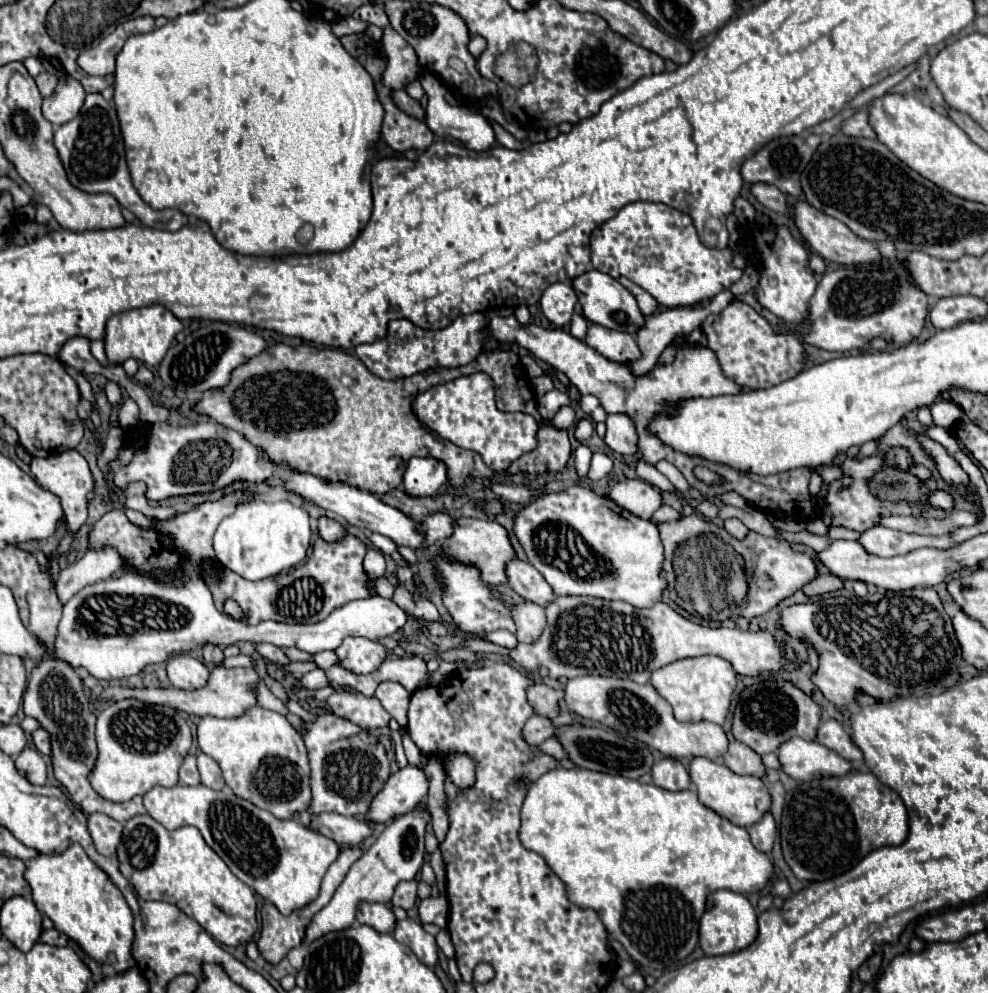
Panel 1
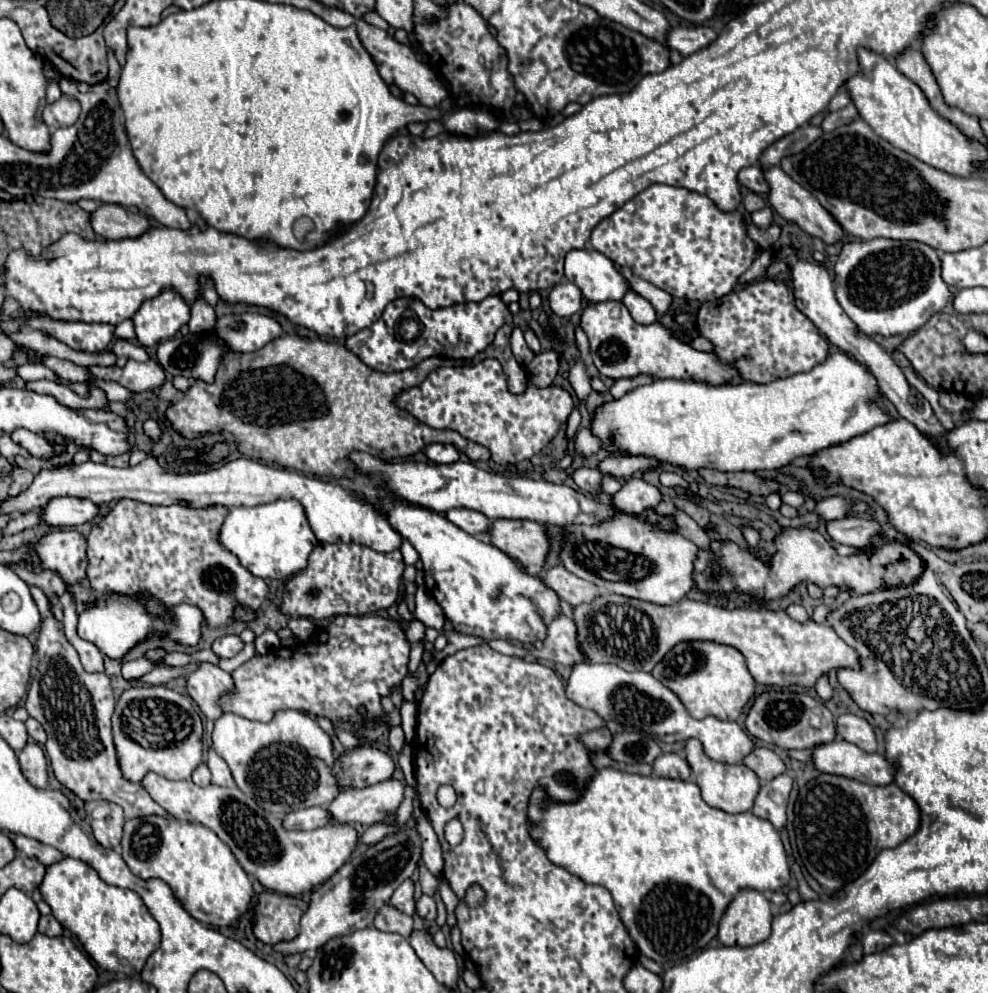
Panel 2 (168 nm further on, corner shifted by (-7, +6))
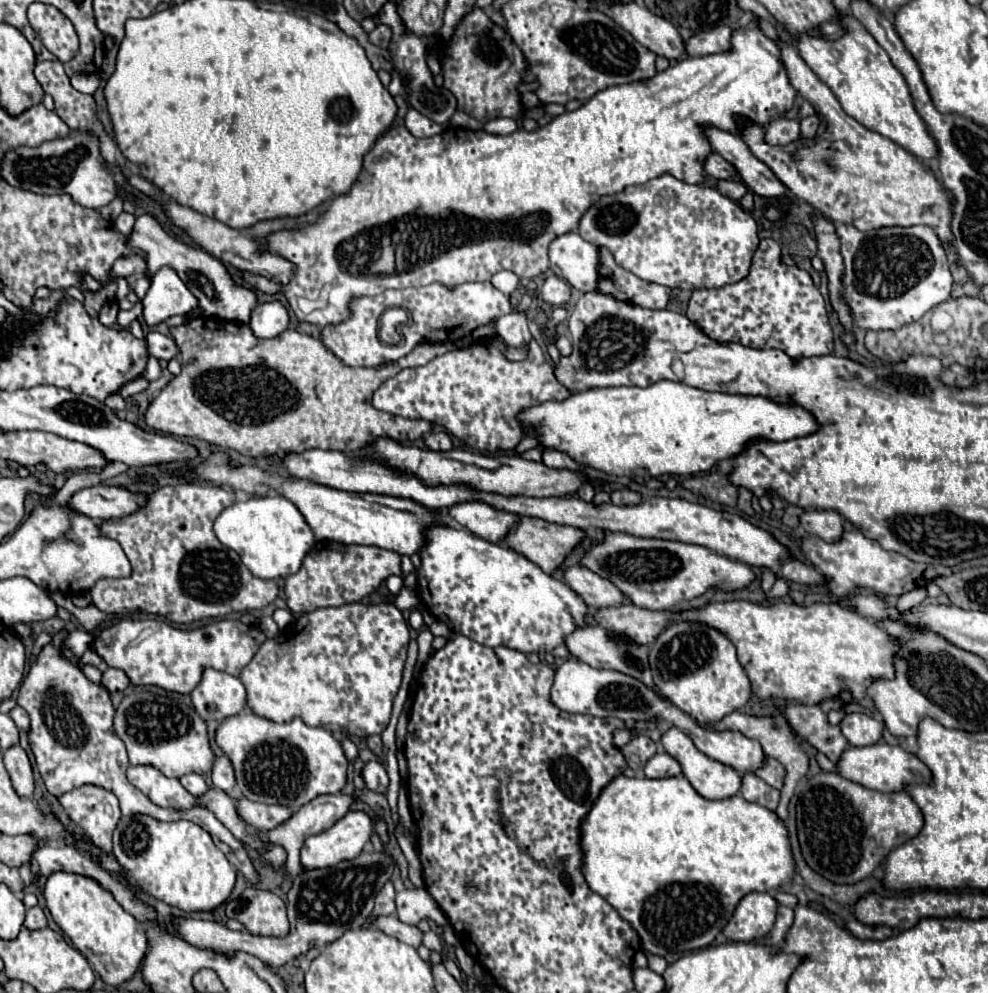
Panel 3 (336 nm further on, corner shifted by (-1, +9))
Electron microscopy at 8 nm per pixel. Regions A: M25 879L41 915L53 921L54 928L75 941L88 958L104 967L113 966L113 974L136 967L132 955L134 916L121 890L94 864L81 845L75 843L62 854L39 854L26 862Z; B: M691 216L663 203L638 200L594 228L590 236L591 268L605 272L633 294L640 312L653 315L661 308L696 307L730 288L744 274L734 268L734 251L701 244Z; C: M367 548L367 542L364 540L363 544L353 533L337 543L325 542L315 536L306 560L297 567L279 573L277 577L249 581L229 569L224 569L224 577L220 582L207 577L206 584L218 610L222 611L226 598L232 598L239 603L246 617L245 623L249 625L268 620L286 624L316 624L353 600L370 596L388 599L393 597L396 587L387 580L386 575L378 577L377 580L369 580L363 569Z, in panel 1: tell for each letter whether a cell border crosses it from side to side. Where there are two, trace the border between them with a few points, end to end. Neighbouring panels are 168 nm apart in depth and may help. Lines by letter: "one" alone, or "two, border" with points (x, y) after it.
A: one
B: two, border (617, 278), (624, 276), (640, 285), (661, 307)
C: one

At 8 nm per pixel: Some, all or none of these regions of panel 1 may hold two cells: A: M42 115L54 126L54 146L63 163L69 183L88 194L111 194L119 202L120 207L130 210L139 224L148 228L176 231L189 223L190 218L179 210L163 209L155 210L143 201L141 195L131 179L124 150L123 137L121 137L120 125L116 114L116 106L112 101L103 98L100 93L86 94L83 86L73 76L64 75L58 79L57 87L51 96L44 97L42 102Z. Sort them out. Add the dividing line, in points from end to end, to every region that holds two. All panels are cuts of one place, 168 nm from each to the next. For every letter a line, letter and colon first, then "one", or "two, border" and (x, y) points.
A: two, border (86, 94), (79, 113), (54, 129)

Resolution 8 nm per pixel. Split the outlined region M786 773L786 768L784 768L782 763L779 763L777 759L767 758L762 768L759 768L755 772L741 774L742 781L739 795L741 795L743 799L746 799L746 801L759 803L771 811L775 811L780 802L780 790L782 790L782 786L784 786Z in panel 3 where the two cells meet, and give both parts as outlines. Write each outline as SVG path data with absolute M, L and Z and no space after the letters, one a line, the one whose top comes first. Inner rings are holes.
M767 758L762 768L755 771L758 778L763 779L763 782L778 790L782 790L782 786L784 786L786 773L786 768L783 767L782 763L773 758Z
M746 772L741 776L739 795L746 801L759 803L771 811L775 811L780 802L780 790L763 782L763 779L758 778L755 772Z

